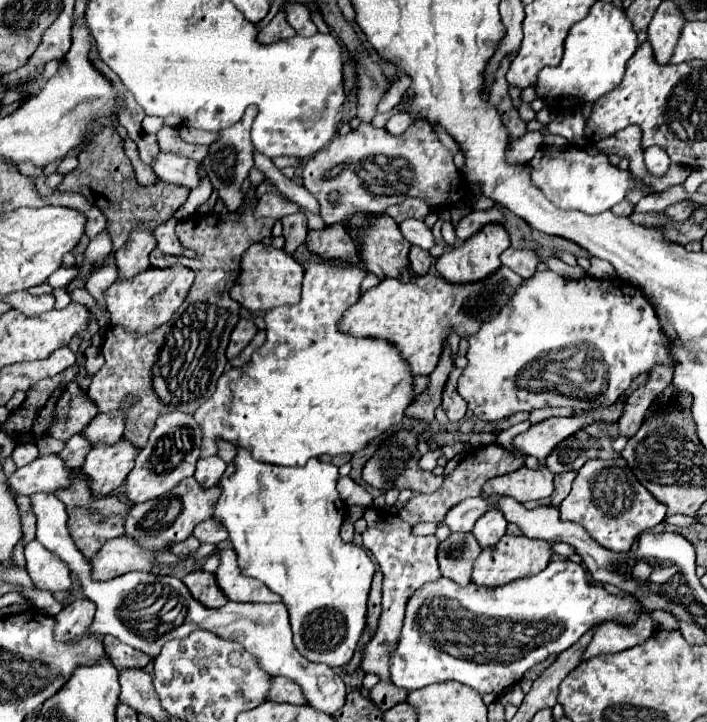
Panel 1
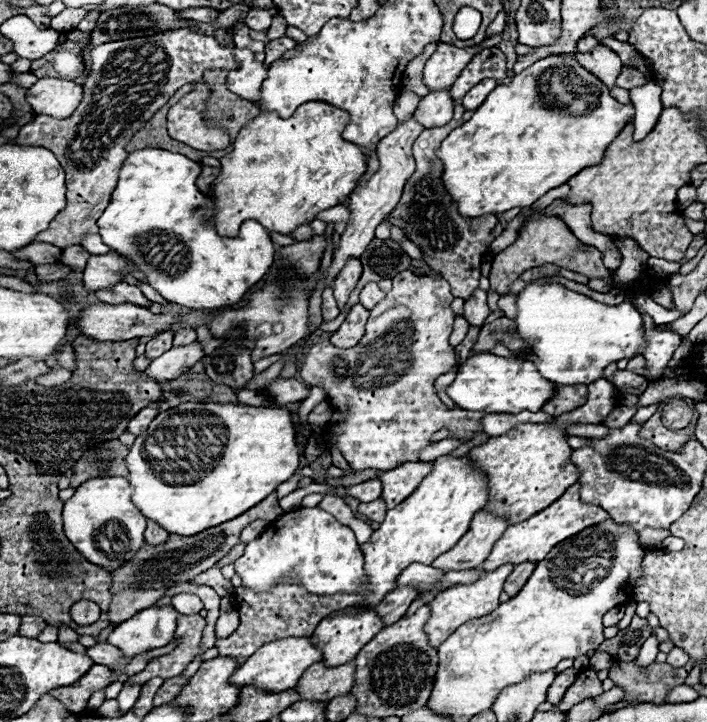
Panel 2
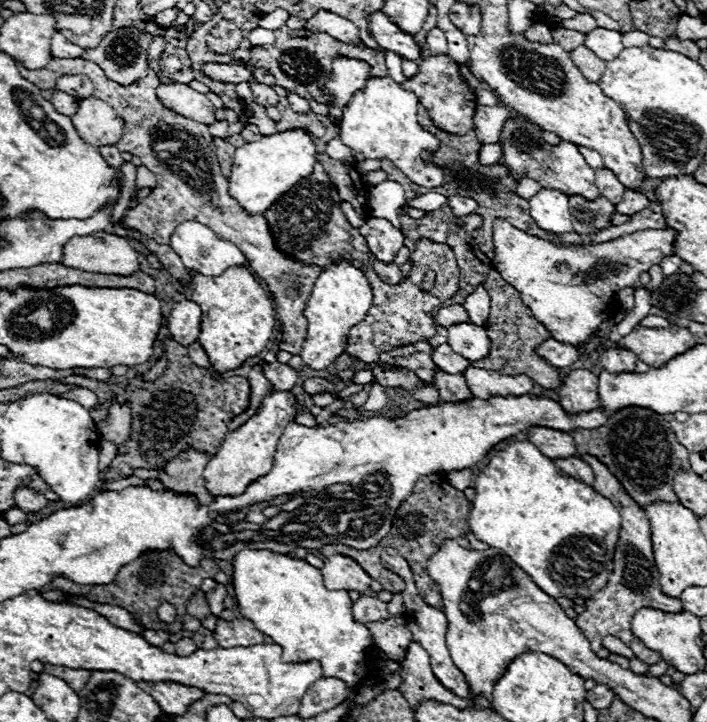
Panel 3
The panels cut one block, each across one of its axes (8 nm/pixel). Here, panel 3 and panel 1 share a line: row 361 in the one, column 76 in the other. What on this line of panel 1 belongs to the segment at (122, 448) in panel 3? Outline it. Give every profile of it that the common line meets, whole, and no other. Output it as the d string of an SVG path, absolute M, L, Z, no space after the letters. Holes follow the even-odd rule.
M102 128L100 132L92 134L92 138L82 148L80 164L76 170L64 176L58 190L62 192L82 192L90 202L94 202L108 218L108 232L114 242L114 250L122 248L132 230L148 228L154 230L162 222L170 220L172 214L186 202L190 190L176 184L156 182L150 186L138 186L132 162L122 150L122 138L112 128ZM158 186L158 188L156 188Z

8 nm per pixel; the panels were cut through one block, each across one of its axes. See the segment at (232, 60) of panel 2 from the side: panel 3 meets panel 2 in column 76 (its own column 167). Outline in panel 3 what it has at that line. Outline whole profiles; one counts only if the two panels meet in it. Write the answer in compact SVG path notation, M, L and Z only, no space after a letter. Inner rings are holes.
M52 58L48 66L42 70L24 70L24 66L20 66L20 74L24 74L24 78L40 90L52 90L52 84L56 84L56 80L64 74L88 76L94 82L92 96L108 102L116 110L116 114L120 114L120 118L124 120L124 134L114 146L120 152L130 152L132 156L138 156L148 170L152 170L154 174L160 174L156 176L156 186L150 192L150 196L138 202L136 206L128 208L120 226L136 230L158 244L168 244L172 232L180 222L196 220L208 226L214 234L220 234L220 238L240 246L244 256L250 260L250 266L254 268L252 272L268 286L274 298L276 318L282 330L282 342L278 344L278 348L290 354L300 354L300 348L308 330L308 324L304 318L304 304L308 302L314 280L322 268L306 266L278 252L274 248L266 218L260 214L248 216L238 206L238 202L228 194L228 184L218 166L216 150L212 144L214 138L208 132L208 126L194 122L190 118L184 118L160 104L156 96L156 88L160 86L158 74L150 68L146 78L136 80L132 86L122 86L106 78L106 74L98 64L84 58L76 58L76 60Z

